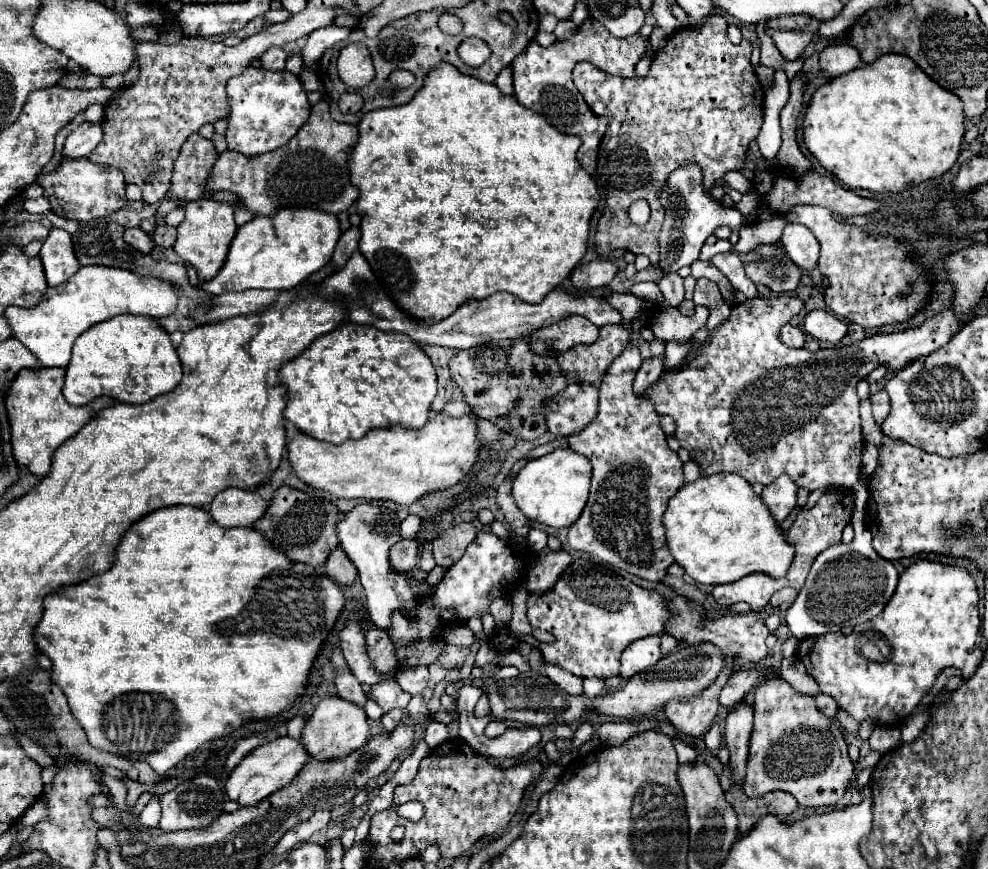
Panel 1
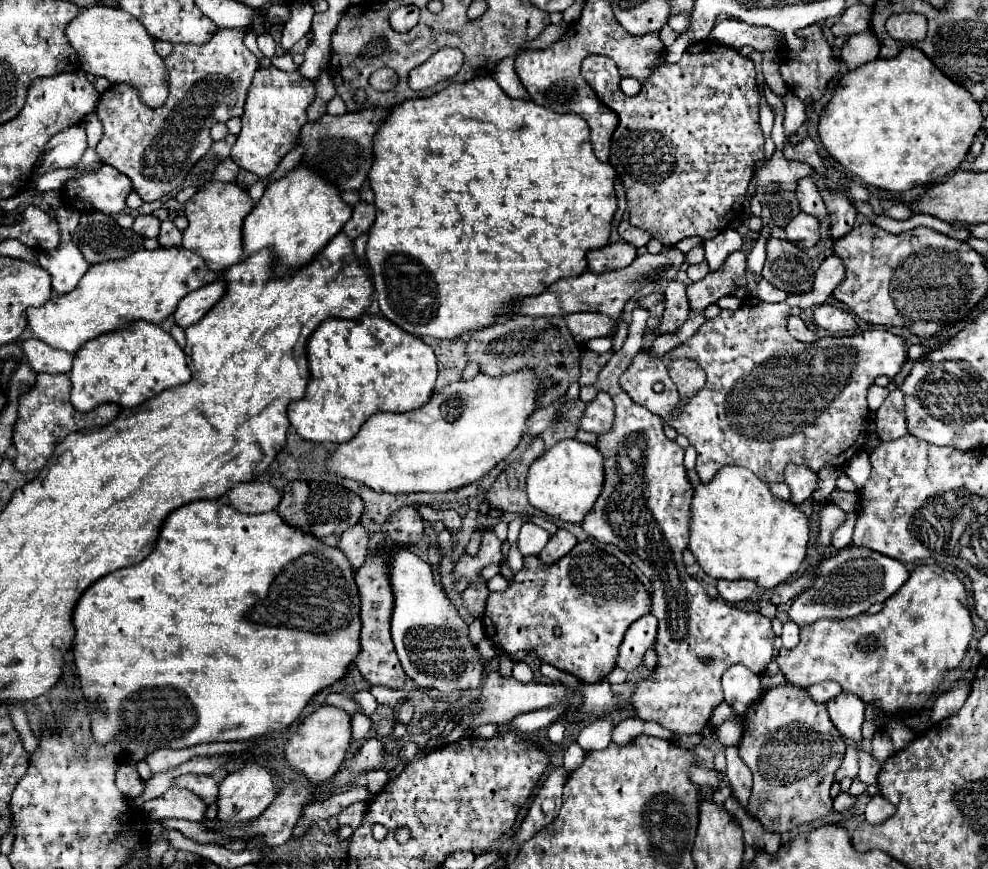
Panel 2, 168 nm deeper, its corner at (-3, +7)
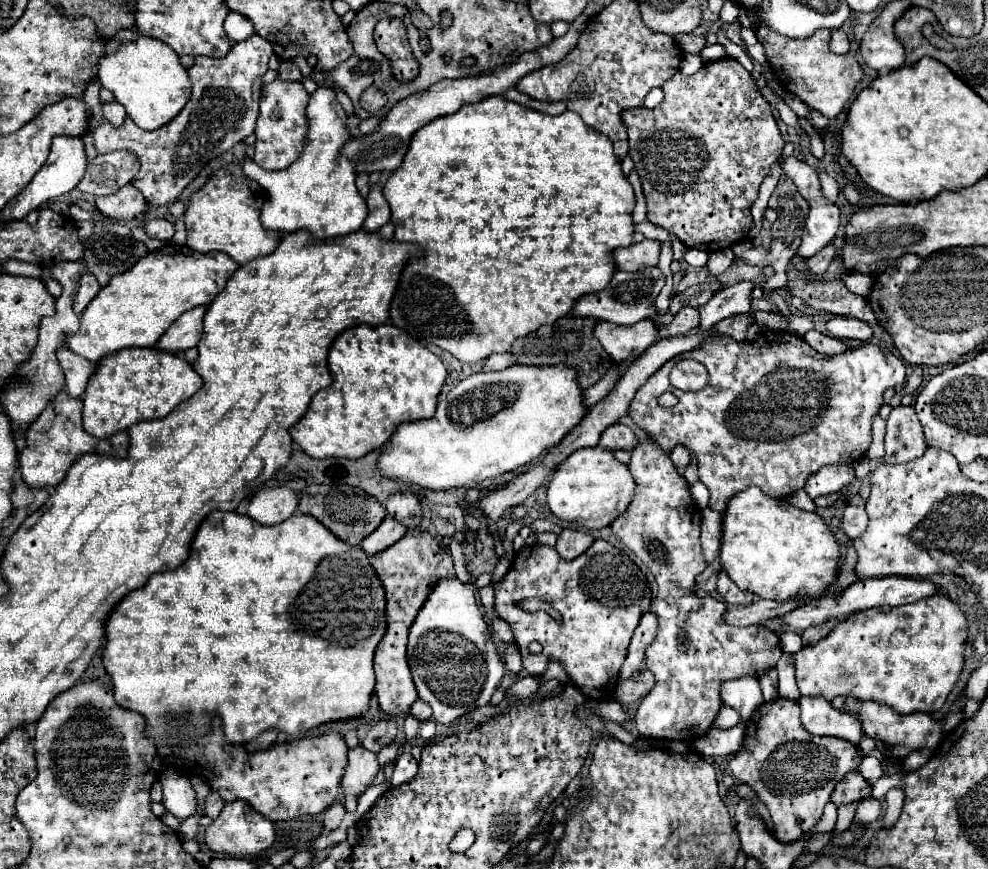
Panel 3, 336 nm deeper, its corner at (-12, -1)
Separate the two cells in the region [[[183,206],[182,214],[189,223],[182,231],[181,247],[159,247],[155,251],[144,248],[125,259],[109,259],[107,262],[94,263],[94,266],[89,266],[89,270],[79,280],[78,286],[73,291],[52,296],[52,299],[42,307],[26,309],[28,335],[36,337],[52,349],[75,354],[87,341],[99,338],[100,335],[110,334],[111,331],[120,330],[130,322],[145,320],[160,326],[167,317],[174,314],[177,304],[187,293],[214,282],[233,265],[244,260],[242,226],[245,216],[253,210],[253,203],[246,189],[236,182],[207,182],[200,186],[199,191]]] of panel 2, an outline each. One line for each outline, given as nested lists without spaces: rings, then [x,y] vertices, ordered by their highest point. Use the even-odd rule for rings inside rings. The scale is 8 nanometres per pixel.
[[[207,182],[183,206],[182,214],[189,221],[182,231],[183,249],[199,255],[207,268],[220,276],[244,260],[242,226],[245,216],[253,210],[246,189],[236,182]]]
[[[183,246],[159,247],[155,251],[144,248],[125,259],[109,259],[107,262],[94,263],[94,266],[89,266],[89,270],[79,280],[78,286],[73,291],[52,296],[52,299],[42,307],[26,309],[27,333],[52,349],[75,354],[87,341],[99,338],[100,335],[110,334],[111,331],[120,330],[122,326],[129,325],[130,322],[145,320],[160,326],[167,317],[174,314],[177,304],[185,298],[187,293],[196,291],[219,277],[220,275],[207,268],[207,264],[199,255],[183,249]]]

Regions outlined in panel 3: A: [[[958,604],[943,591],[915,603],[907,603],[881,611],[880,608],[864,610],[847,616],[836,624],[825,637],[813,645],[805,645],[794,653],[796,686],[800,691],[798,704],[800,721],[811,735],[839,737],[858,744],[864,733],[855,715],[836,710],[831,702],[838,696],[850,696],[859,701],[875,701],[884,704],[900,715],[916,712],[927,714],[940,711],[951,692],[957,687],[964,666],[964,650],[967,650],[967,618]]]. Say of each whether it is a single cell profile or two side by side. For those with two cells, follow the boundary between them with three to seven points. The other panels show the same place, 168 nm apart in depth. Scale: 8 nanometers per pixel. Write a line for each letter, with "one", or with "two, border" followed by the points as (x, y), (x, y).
A: two, border (801, 696), (816, 695), (830, 702)

